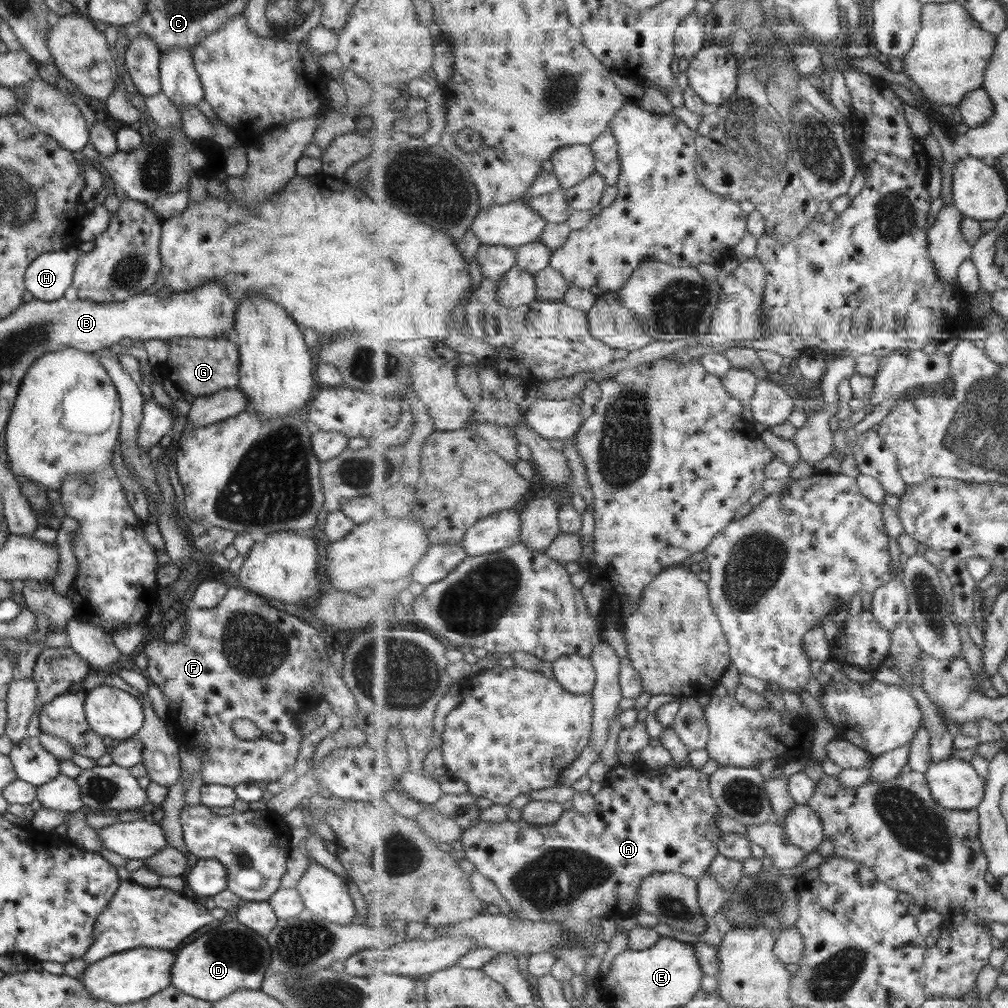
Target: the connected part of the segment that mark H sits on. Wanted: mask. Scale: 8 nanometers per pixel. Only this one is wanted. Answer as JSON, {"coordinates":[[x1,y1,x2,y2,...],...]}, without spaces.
{"coordinates":[[69,248,37,255,24,274,24,285,33,299,53,302,64,296,71,286,77,248]]}

